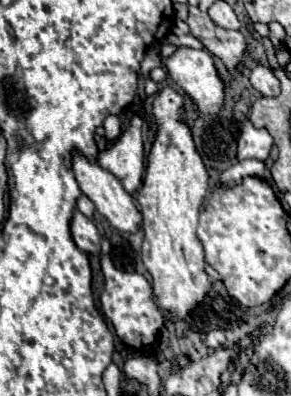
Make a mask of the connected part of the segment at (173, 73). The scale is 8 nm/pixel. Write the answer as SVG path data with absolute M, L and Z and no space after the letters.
M178 47L164 61L168 75L188 93L202 113L218 113L224 101L224 85L216 73L214 61L204 49Z

